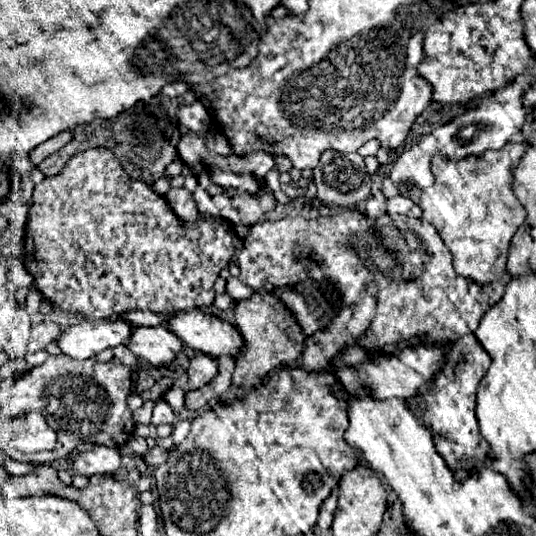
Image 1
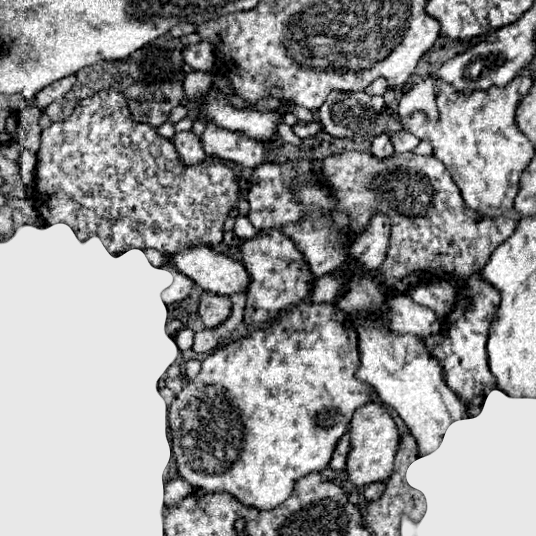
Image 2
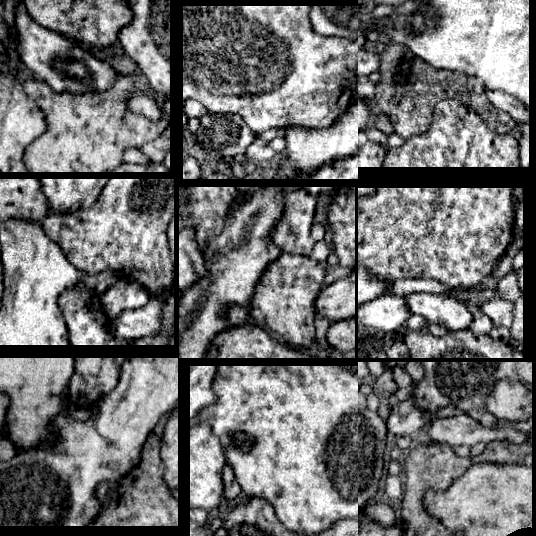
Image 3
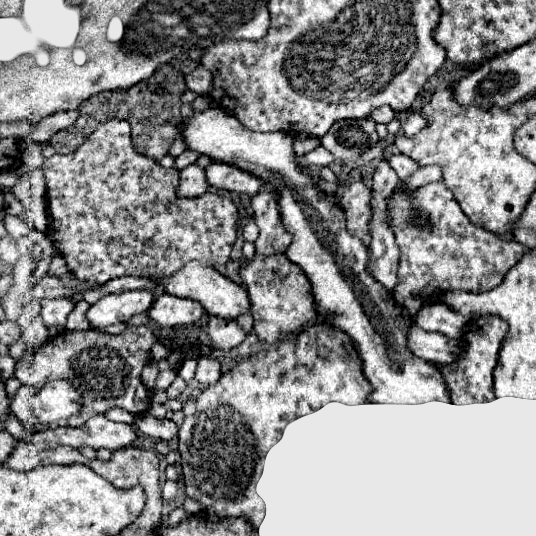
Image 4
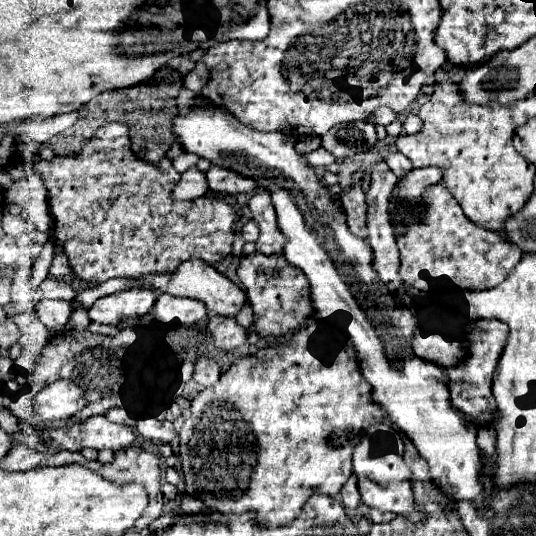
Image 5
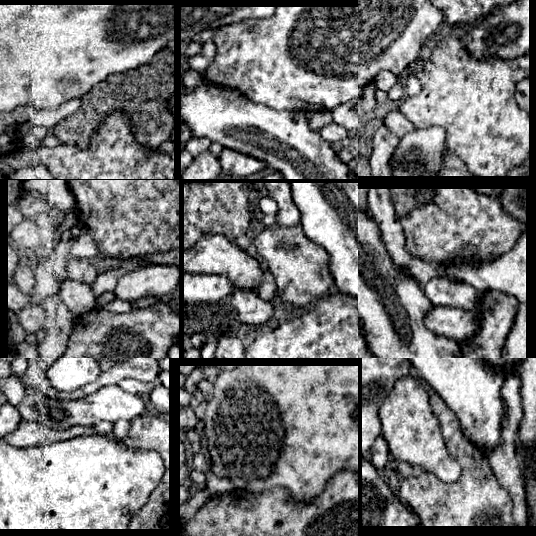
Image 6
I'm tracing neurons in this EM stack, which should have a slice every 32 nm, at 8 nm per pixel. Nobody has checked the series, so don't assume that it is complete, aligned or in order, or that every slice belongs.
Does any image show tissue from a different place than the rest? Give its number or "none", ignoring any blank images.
none

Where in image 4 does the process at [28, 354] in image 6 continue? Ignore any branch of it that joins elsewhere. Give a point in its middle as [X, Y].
[4, 366]

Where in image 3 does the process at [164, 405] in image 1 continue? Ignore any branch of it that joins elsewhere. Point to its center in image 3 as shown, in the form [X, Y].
[385, 383]

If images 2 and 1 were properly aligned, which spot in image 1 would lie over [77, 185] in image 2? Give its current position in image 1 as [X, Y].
[68, 243]

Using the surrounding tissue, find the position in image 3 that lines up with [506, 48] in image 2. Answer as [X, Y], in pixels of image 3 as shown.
[53, 53]

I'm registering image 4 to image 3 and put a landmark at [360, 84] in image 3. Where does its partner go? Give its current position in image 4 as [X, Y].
[205, 103]

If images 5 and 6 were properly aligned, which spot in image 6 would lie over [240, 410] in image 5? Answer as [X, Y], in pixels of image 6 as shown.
[263, 390]

